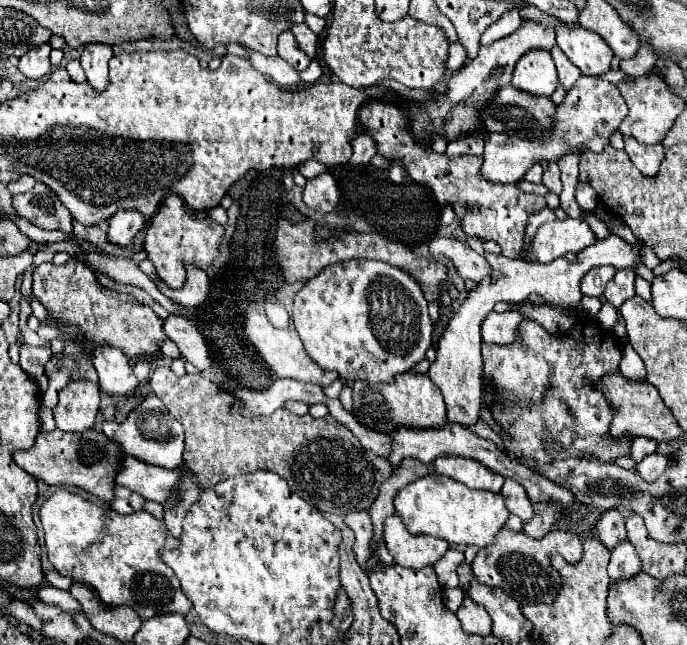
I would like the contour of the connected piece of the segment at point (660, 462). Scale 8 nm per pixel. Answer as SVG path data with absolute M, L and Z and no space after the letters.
M647 455L639 465L637 465L637 473L645 479L645 481L655 481L661 473L663 473L663 469L665 469L665 465L667 465L667 457L663 457L663 455Z

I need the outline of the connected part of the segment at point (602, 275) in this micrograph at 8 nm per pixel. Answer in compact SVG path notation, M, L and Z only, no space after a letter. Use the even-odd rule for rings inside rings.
M599 267L599 269L591 269L579 283L581 295L589 295L589 297L601 297L601 293L605 291L607 281L615 275L615 269L611 267Z

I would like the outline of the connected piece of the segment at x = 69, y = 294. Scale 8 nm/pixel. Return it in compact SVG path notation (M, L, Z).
M69 259L65 265L55 265L55 263L41 263L35 271L33 271L33 295L41 301L41 305L49 311L51 317L55 317L61 323L73 323L79 325L85 331L85 351L91 355L91 349L95 349L95 345L107 345L111 343L113 347L119 347L121 351L127 353L127 357L141 357L141 355L155 355L159 353L157 343L161 339L167 339L167 335L161 329L161 319L151 311L151 307L139 303L137 299L133 299L127 293L119 293L113 289L107 289L103 285L99 285L99 281L95 279L93 271L85 265L85 261L81 259Z

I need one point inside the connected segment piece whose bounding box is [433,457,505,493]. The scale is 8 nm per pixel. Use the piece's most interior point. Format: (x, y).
(470, 473)

